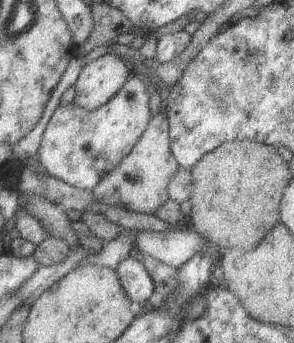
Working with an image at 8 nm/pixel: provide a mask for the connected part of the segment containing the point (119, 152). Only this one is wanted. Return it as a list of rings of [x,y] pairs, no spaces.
[[[133,73],[125,86],[96,111],[82,109],[75,101],[56,107],[38,148],[44,171],[80,189],[93,190],[132,153],[150,127],[153,115],[148,91],[152,89],[139,73]]]

